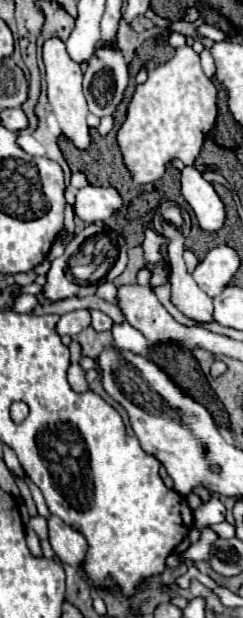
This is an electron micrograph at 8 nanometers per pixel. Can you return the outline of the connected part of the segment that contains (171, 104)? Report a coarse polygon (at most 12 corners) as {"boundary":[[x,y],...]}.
{"boundary":[[190,48],[136,86],[118,146],[136,184],[194,166],[216,86]]}

